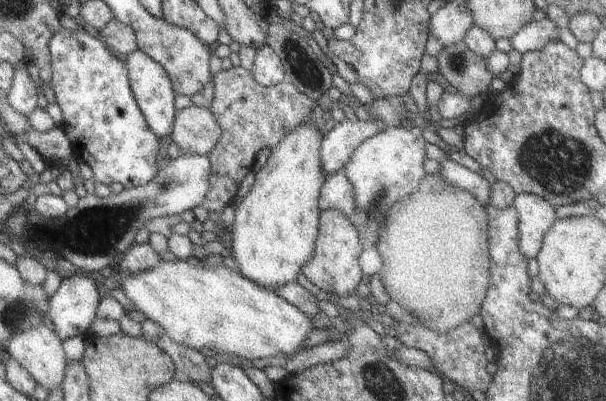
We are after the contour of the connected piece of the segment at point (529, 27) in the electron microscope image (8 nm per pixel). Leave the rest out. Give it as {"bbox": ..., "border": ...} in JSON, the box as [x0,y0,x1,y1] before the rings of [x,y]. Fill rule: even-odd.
{"bbox":[509,16,560,53],"border":[[[539,16],[509,37],[510,47],[518,51],[518,53],[524,53],[537,50],[548,41],[558,42],[560,40],[557,26],[548,16]]]}

